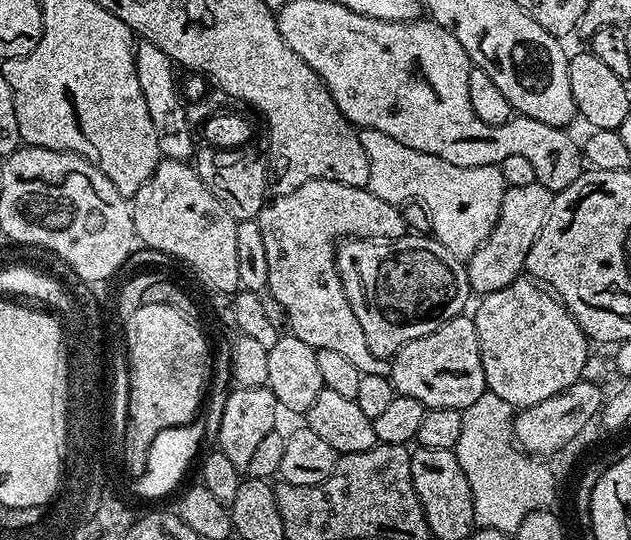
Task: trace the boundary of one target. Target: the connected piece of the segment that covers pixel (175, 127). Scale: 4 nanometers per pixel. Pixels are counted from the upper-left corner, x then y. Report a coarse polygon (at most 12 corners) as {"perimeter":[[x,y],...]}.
{"perimeter":[[135,47],[135,73],[165,159],[194,158],[173,60]]}

